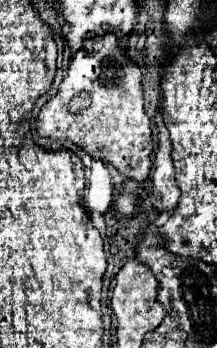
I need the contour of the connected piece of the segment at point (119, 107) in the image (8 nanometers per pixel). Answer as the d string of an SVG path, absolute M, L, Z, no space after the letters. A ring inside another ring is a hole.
M116 34L86 38L82 48L70 58L68 72L58 86L54 98L50 98L36 118L40 136L52 140L70 140L86 150L92 158L100 158L118 168L132 180L144 180L150 172L150 154L154 150L150 118L144 112L142 96L142 70L118 44ZM80 94L90 94L90 106L78 114L68 110L70 100Z

